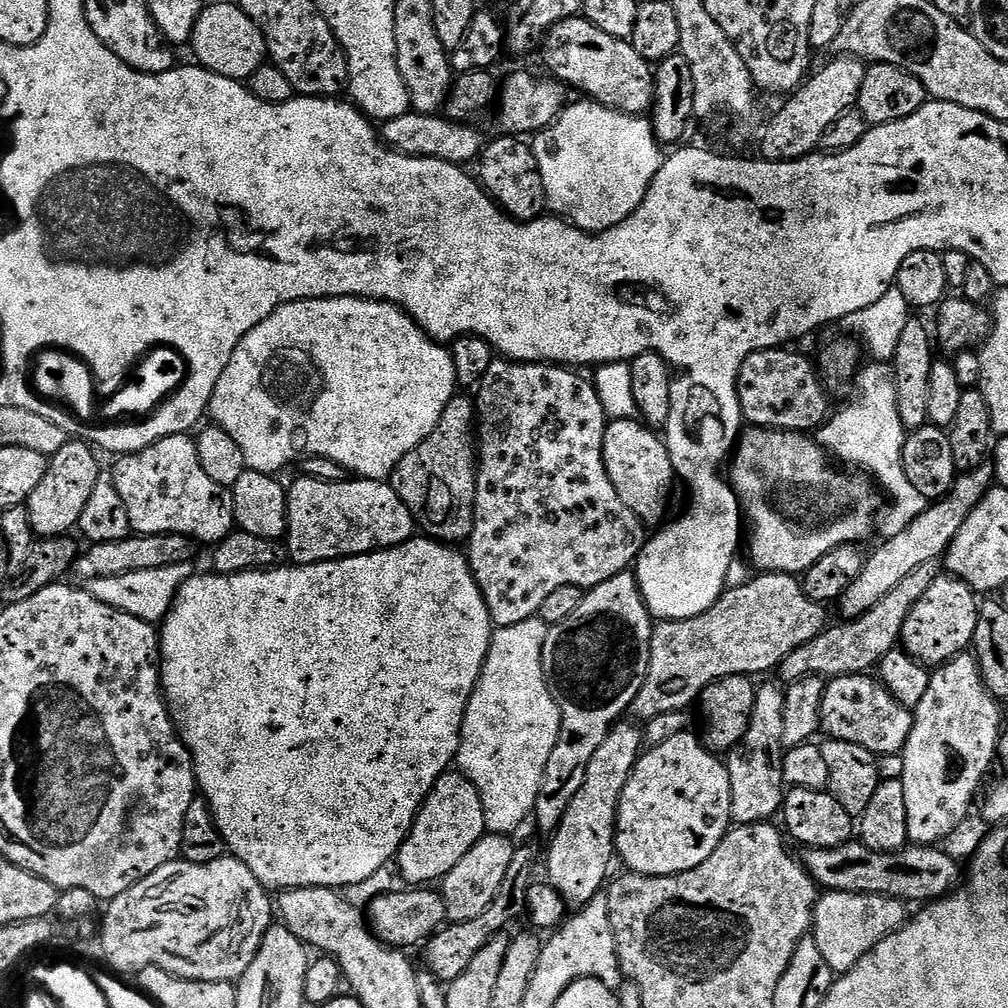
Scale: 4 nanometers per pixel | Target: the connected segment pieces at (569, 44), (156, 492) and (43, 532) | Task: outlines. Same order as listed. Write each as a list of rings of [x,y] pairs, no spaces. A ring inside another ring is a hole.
[[[583,14],[566,18],[552,27],[542,41],[543,48],[544,60],[549,68],[547,71],[569,89],[577,88],[585,97],[605,104],[608,108],[617,108],[620,112],[644,114],[651,109],[652,99],[656,96],[653,65],[646,58],[642,58],[638,50],[634,50],[631,42],[614,38],[606,34],[606,30],[598,30],[598,26],[594,26],[594,22],[587,20]]]
[[[191,435],[167,436],[141,452],[130,452],[117,460],[116,485],[126,502],[133,533],[182,534],[193,542],[201,540],[207,546],[215,546],[237,527],[232,489],[224,488],[206,474]]]
[[[69,438],[66,446],[51,456],[46,478],[42,478],[34,494],[30,494],[26,507],[30,514],[30,526],[37,537],[62,536],[71,533],[79,525],[82,510],[102,471],[100,460],[96,457],[97,449],[84,443],[88,442],[80,438]]]

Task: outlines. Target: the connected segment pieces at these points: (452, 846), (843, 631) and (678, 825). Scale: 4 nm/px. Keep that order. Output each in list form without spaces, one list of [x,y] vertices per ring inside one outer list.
[[[459,770],[443,772],[420,807],[410,834],[398,853],[398,876],[408,886],[428,886],[444,876],[486,834],[480,792]]]
[[[935,563],[922,564],[916,570],[910,570],[910,574],[906,574],[906,578],[902,578],[900,582],[884,598],[882,602],[878,602],[876,606],[868,612],[862,614],[858,619],[852,621],[840,622],[840,625],[831,625],[823,630],[816,637],[804,645],[796,648],[789,653],[780,663],[778,669],[779,679],[786,684],[800,680],[804,676],[818,675],[825,678],[833,676],[845,675],[861,675],[871,671],[886,653],[899,643],[902,626],[906,622],[906,618],[910,614],[910,610],[914,606],[914,602],[918,602],[918,598],[922,598],[922,594],[926,594],[926,590],[930,590],[930,582],[934,582],[934,578],[938,575],[938,568]]]
[[[691,731],[680,732],[661,744],[653,744],[639,757],[620,794],[617,807],[615,851],[629,873],[638,876],[673,876],[702,866],[722,842],[733,823],[730,814],[730,774],[727,763]]]

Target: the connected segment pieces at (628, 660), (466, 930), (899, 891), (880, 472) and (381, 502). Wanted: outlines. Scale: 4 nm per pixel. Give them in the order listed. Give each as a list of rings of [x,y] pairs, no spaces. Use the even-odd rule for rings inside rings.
[[[628,570],[587,589],[582,602],[578,602],[578,610],[573,610],[567,618],[562,618],[562,622],[549,627],[542,646],[542,670],[560,711],[560,733],[558,742],[554,742],[554,751],[550,753],[550,762],[546,762],[542,786],[538,786],[534,824],[536,820],[545,834],[556,831],[567,806],[585,781],[590,758],[602,745],[612,725],[625,715],[624,711],[627,713],[631,709],[634,698],[638,698],[638,690],[642,690],[642,682],[650,666],[653,627],[654,617],[640,597],[635,575]]]
[[[521,843],[514,854],[514,862],[510,862],[510,870],[506,870],[506,878],[502,878],[502,886],[498,886],[498,894],[494,894],[492,905],[486,910],[482,910],[482,914],[478,914],[478,918],[470,918],[470,922],[449,923],[447,926],[441,927],[427,941],[428,949],[424,952],[425,958],[428,959],[427,971],[433,972],[442,982],[451,982],[454,978],[458,978],[458,974],[462,974],[462,970],[466,970],[466,966],[470,966],[474,954],[478,954],[478,950],[482,950],[482,946],[486,946],[486,942],[490,942],[490,938],[501,935],[505,931],[504,927],[511,920],[518,919],[522,914],[525,915],[528,894],[534,884],[532,863],[535,860],[535,846]]]
[[[849,842],[829,848],[804,848],[802,863],[817,885],[829,892],[870,893],[875,896],[892,896],[895,900],[905,902],[911,900],[931,902],[940,899],[941,896],[949,895],[957,887],[962,876],[962,868],[956,865],[955,858],[939,852],[940,850],[939,847],[927,844],[912,844],[901,848],[899,852],[879,852],[870,850],[870,846],[866,846],[863,842]]]
[[[865,363],[855,375],[855,386],[856,397],[841,412],[833,411],[820,425],[819,442],[825,452],[841,465],[867,474],[886,496],[888,491],[889,498],[896,503],[892,508],[894,515],[908,512],[909,517],[917,516],[924,511],[926,501],[922,494],[918,494],[918,490],[914,490],[910,478],[906,478],[906,466],[902,466],[906,430],[902,426],[902,418],[898,418],[898,396],[891,363]]]
[[[301,475],[287,489],[288,530],[286,547],[292,564],[317,564],[341,560],[377,548],[392,548],[414,536],[414,521],[406,502],[391,483],[349,478],[319,480]]]

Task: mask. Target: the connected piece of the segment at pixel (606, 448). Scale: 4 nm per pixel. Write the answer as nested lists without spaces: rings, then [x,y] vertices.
[[[609,419],[604,425],[604,441],[602,454],[606,474],[610,474],[610,482],[614,482],[614,490],[618,490],[618,498],[626,502],[630,510],[642,522],[659,521],[668,508],[668,499],[672,496],[672,483],[677,483],[678,477],[670,462],[668,445],[660,440],[659,431],[639,419],[614,420]]]

